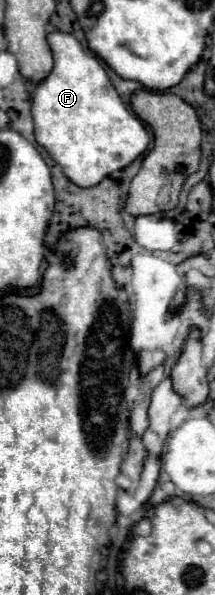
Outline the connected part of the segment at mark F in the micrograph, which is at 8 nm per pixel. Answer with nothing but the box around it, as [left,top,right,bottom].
[32,31,150,187]

